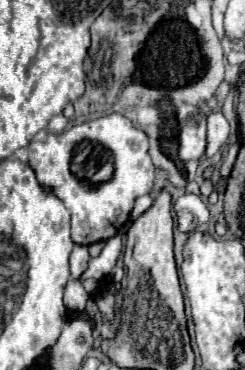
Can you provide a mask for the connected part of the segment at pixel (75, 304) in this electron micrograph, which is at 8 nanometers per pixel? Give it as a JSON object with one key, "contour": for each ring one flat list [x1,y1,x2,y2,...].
{"contour":[[70,280,70,282,68,282,66,292,64,292,64,304,66,304,66,308,82,312,82,310,86,308,86,304,88,304,88,298,90,298,90,296,88,296,88,292,82,288,80,280]]}

